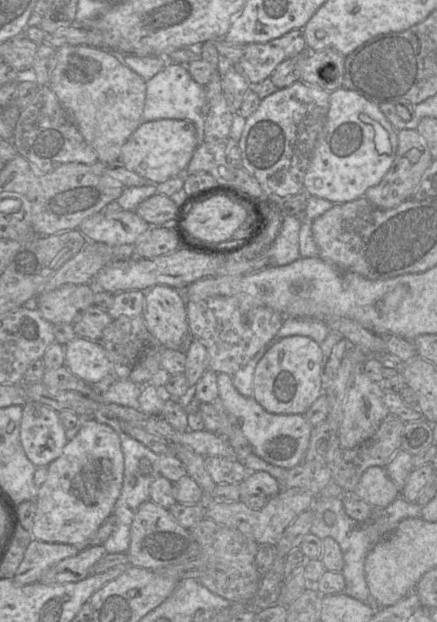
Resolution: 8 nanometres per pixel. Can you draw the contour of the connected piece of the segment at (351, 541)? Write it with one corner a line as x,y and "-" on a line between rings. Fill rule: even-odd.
318,495
310,509
314,512
314,520
310,533
321,540
326,537
331,537
340,546
344,560
344,566
341,571
346,584
344,593
363,602
371,602
370,590
367,585
364,570
368,553
378,543
382,536
391,533
402,520
407,518
421,518
421,507
415,502
408,502
401,496
385,508
374,508
370,520
365,523
358,522
346,514
342,498
325,498
-
327,511
333,512
336,516
333,525
327,525
323,518
323,516
325,516
323,514

